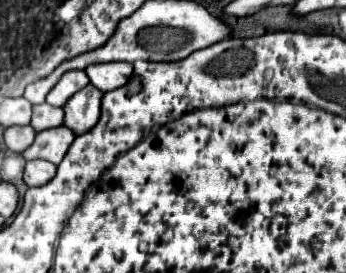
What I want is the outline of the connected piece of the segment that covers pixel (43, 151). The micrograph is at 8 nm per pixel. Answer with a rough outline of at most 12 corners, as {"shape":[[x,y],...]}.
{"shape":[[68,126],[42,130],[22,152],[26,160],[60,164],[76,134]]}

